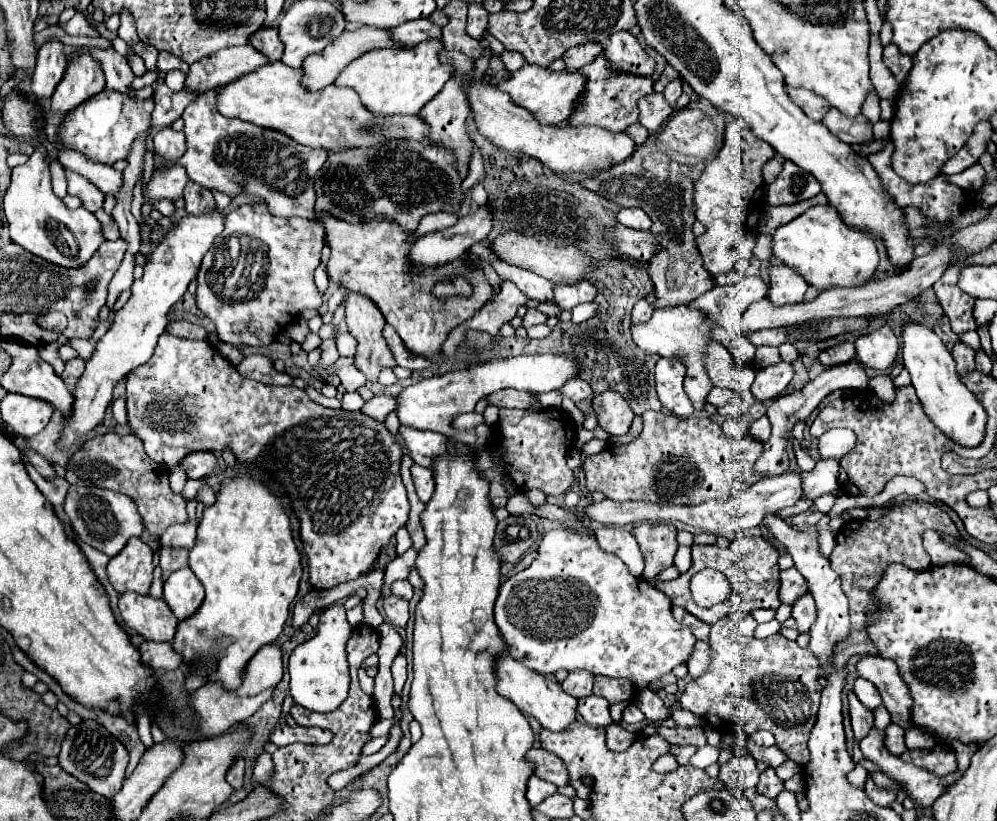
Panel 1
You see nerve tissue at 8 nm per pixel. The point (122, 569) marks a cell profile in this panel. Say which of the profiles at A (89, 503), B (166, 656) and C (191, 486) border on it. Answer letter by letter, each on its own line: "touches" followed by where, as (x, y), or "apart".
A: touches (124, 545)
B: apart
C: apart

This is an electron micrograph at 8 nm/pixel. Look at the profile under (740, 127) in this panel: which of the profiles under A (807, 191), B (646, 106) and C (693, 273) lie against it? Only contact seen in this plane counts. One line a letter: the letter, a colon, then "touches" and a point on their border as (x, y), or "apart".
A: touches (764, 195)
B: apart
C: touches (694, 193)

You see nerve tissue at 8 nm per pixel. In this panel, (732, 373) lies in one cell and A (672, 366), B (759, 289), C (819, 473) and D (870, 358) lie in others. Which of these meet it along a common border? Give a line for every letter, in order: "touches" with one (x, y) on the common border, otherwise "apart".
A: apart
B: touches (732, 354)
C: apart
D: apart

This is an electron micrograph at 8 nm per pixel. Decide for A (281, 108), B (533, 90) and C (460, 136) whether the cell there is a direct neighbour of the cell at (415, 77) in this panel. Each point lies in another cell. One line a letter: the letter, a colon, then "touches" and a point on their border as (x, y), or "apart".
A: touches (370, 109)
B: apart
C: touches (435, 95)

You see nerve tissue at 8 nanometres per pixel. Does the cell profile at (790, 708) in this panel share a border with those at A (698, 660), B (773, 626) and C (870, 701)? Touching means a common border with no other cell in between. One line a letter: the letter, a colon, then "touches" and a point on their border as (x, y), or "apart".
A: touches (708, 663)
B: touches (764, 637)
C: apart

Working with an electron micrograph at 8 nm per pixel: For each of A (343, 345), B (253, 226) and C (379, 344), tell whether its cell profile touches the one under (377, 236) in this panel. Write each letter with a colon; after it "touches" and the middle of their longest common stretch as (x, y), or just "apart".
A: apart
B: touches (324, 231)
C: touches (374, 302)

